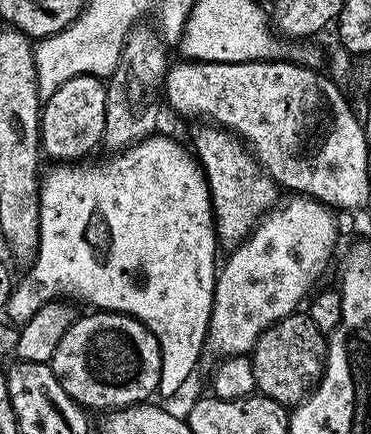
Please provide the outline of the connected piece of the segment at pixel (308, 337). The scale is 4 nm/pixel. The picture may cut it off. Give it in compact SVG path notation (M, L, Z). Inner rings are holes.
M292 313L281 321L274 323L269 329L261 333L261 337L255 342L255 347L249 352L249 358L253 365L253 377L258 394L268 395L281 406L291 409L302 404L312 391L319 385L319 378L323 375L323 368L327 362L327 339L317 325L313 325L310 314Z

